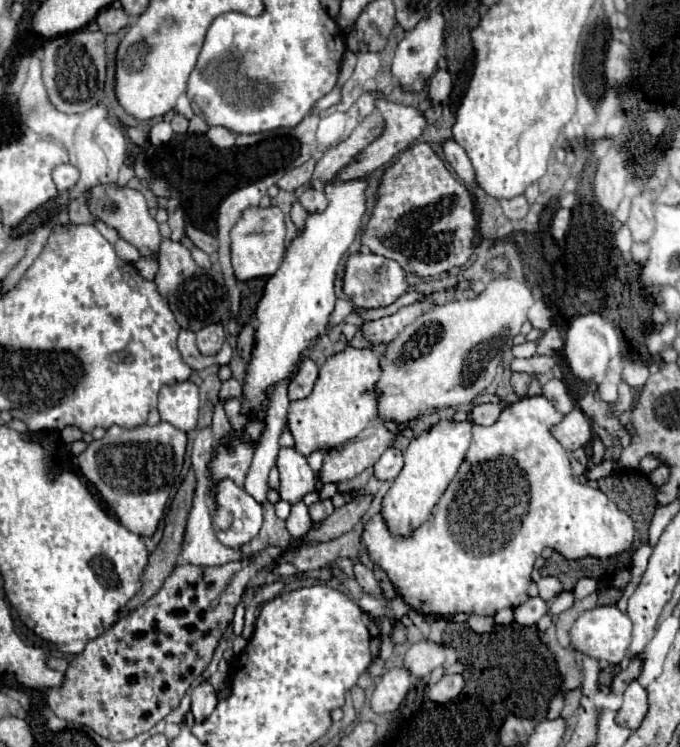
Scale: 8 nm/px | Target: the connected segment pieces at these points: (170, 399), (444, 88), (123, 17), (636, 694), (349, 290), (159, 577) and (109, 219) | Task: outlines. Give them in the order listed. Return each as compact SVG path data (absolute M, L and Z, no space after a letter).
M189 380L163 386L159 392L159 414L163 422L169 422L183 432L193 430L199 416L197 386Z
M437 70L429 84L429 98L433 100L433 104L437 104L445 102L449 94L451 94L451 76L447 70Z
M113 6L103 8L103 10L97 14L95 20L97 20L101 32L105 32L105 34L115 34L115 32L119 32L123 26L129 24L129 16L125 14L125 10L123 10L123 8L113 8Z
M633 680L623 692L623 706L619 708L615 722L619 726L627 726L635 730L639 728L645 714L647 714L647 692L637 680Z
M357 252L347 258L347 272L343 276L343 292L357 308L389 306L407 292L409 284L407 284L405 276L407 276L405 270L395 260L387 260L387 258L371 254L371 252L367 252L367 254Z
M189 472L189 474L183 478L183 482L181 482L181 486L179 486L179 490L177 490L177 494L175 494L171 506L169 506L169 512L167 512L167 516L165 516L163 538L161 538L159 546L155 548L155 552L149 554L149 562L147 562L147 566L145 566L145 570L143 570L143 576L141 576L141 590L127 602L127 612L135 610L135 608L141 606L143 602L147 602L147 598L151 598L151 596L159 590L159 586L163 586L165 578L173 572L175 560L177 560L177 556L181 554L183 530L185 530L185 522L187 522L187 510L191 508L193 492L195 492L195 476L193 476L193 472Z
M95 186L95 202L91 202L91 212L99 214L99 220L107 226L115 226L119 236L127 242L131 242L141 256L157 256L161 234L157 228L155 218L149 214L145 196L139 190L131 188L115 188L115 186Z

